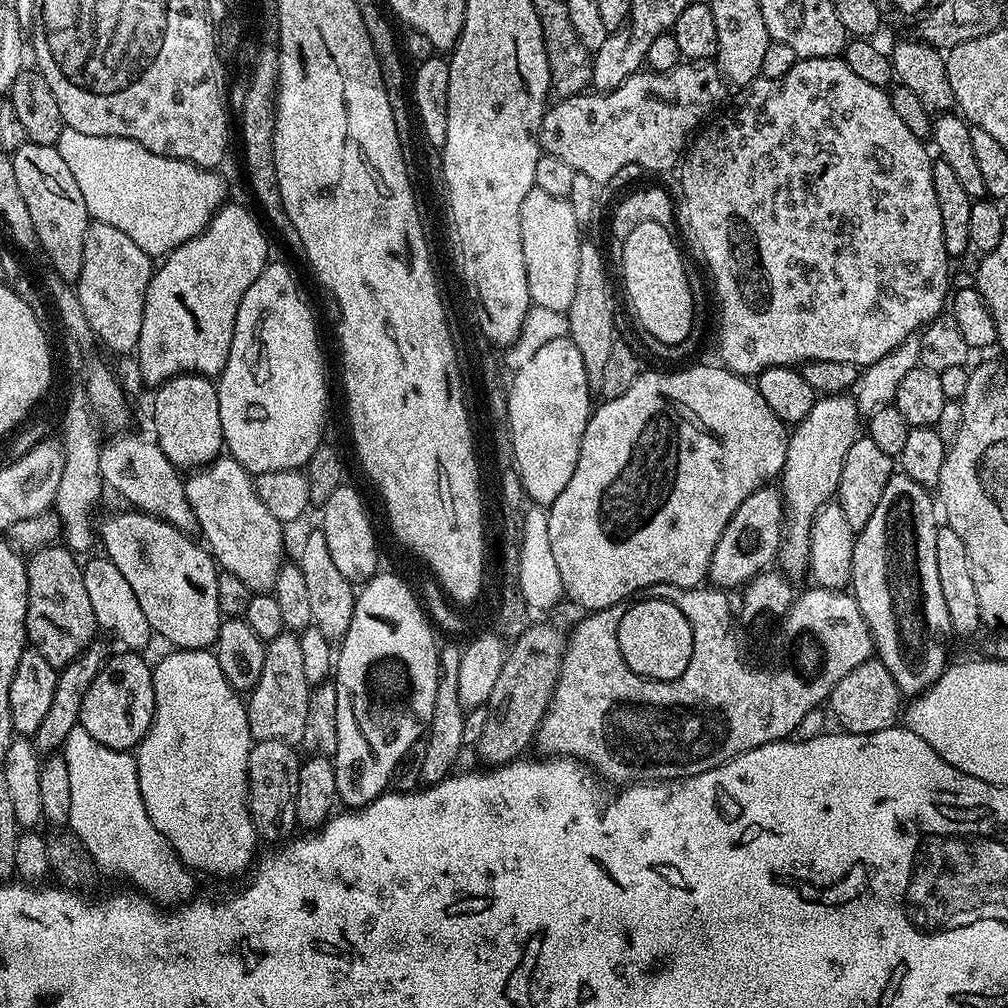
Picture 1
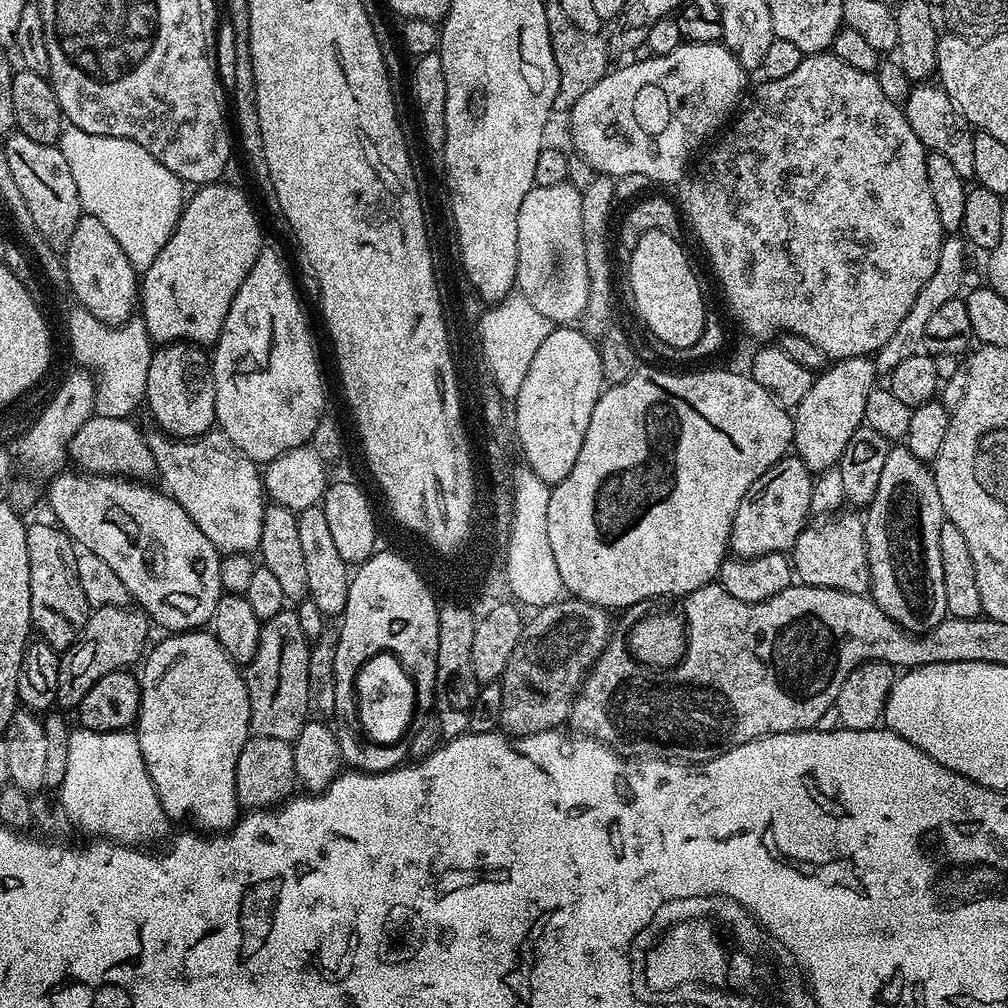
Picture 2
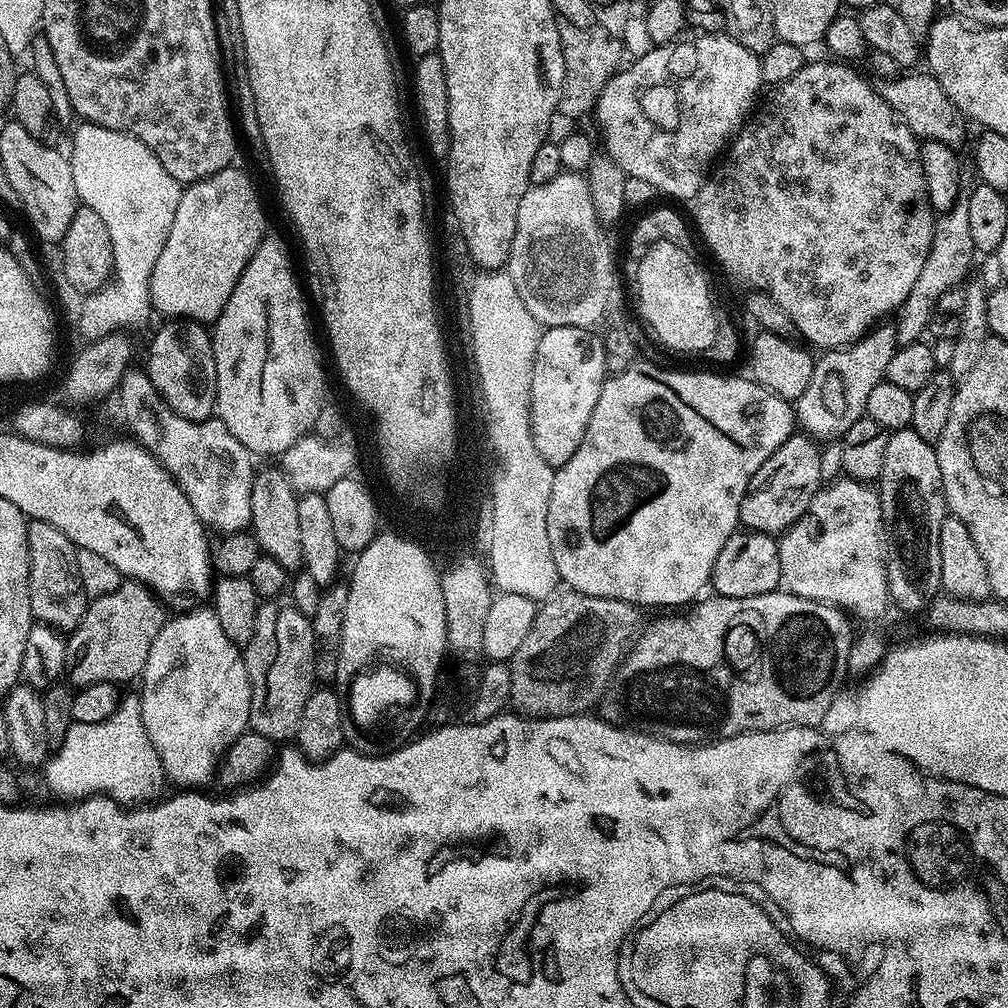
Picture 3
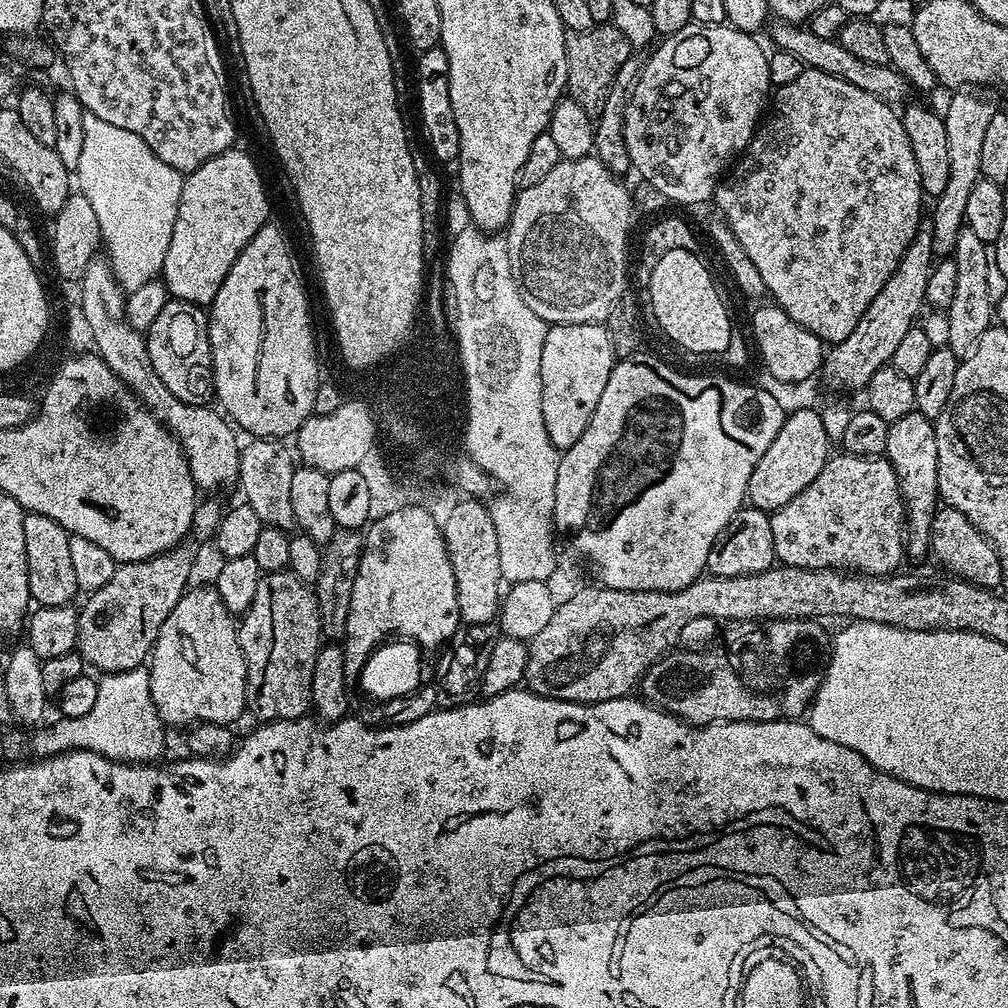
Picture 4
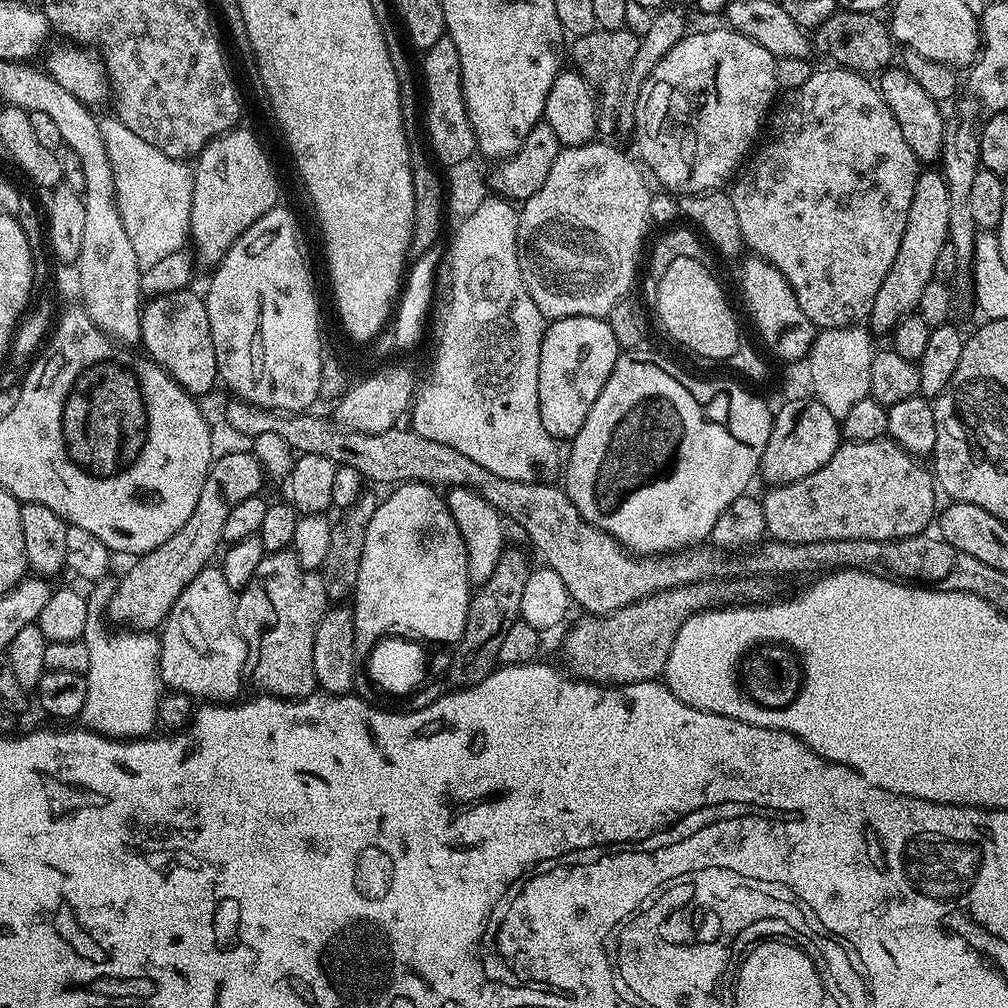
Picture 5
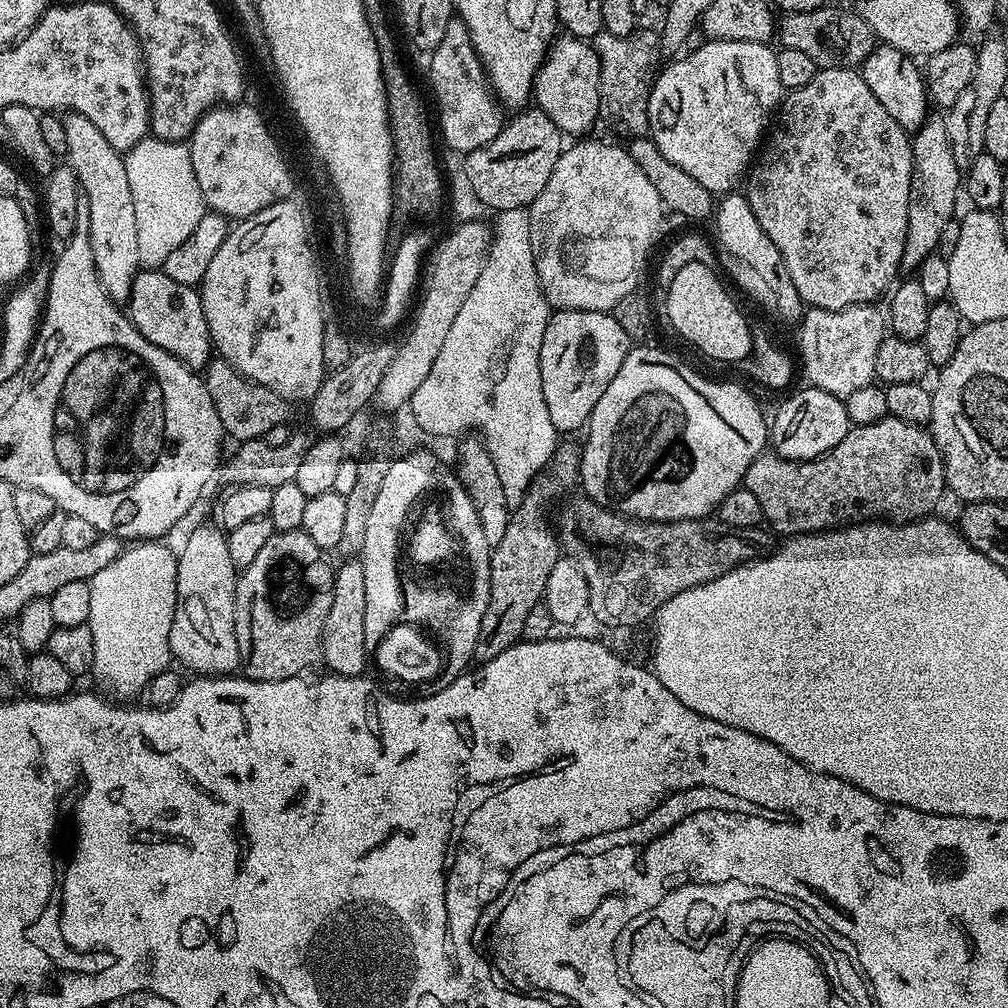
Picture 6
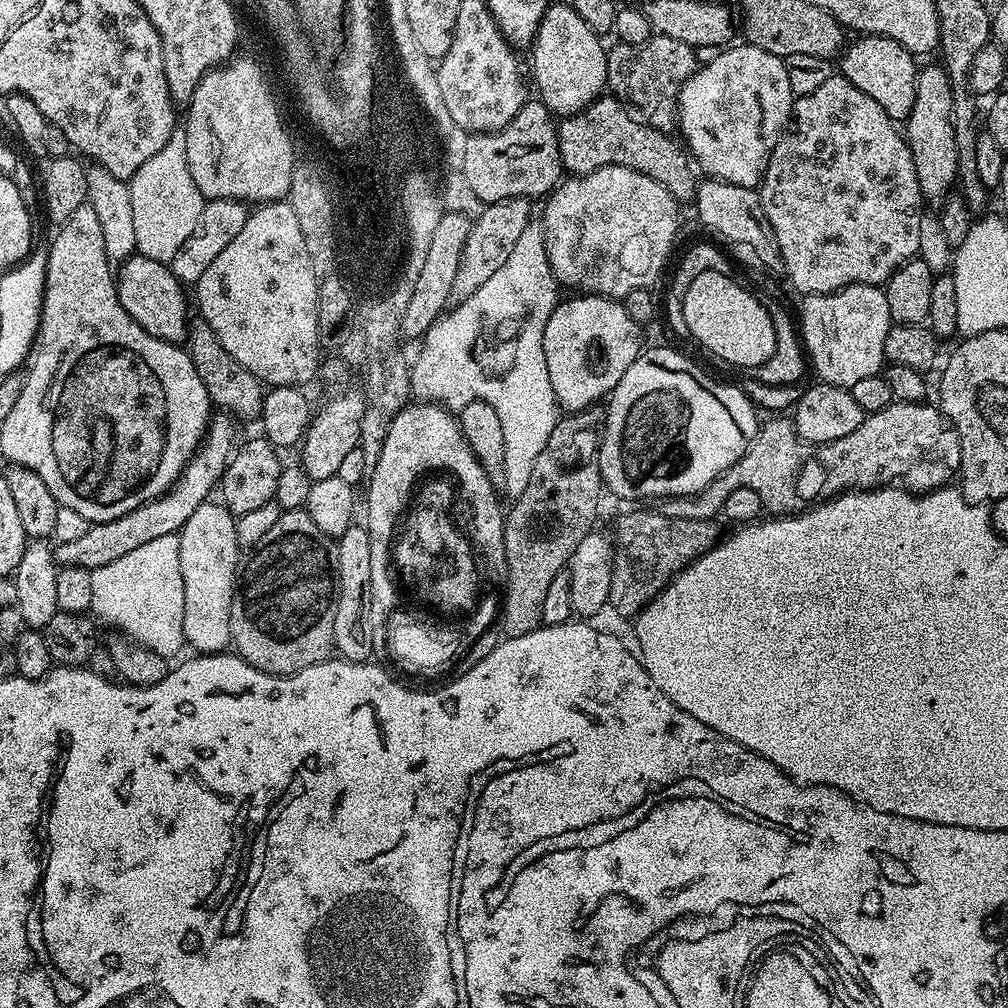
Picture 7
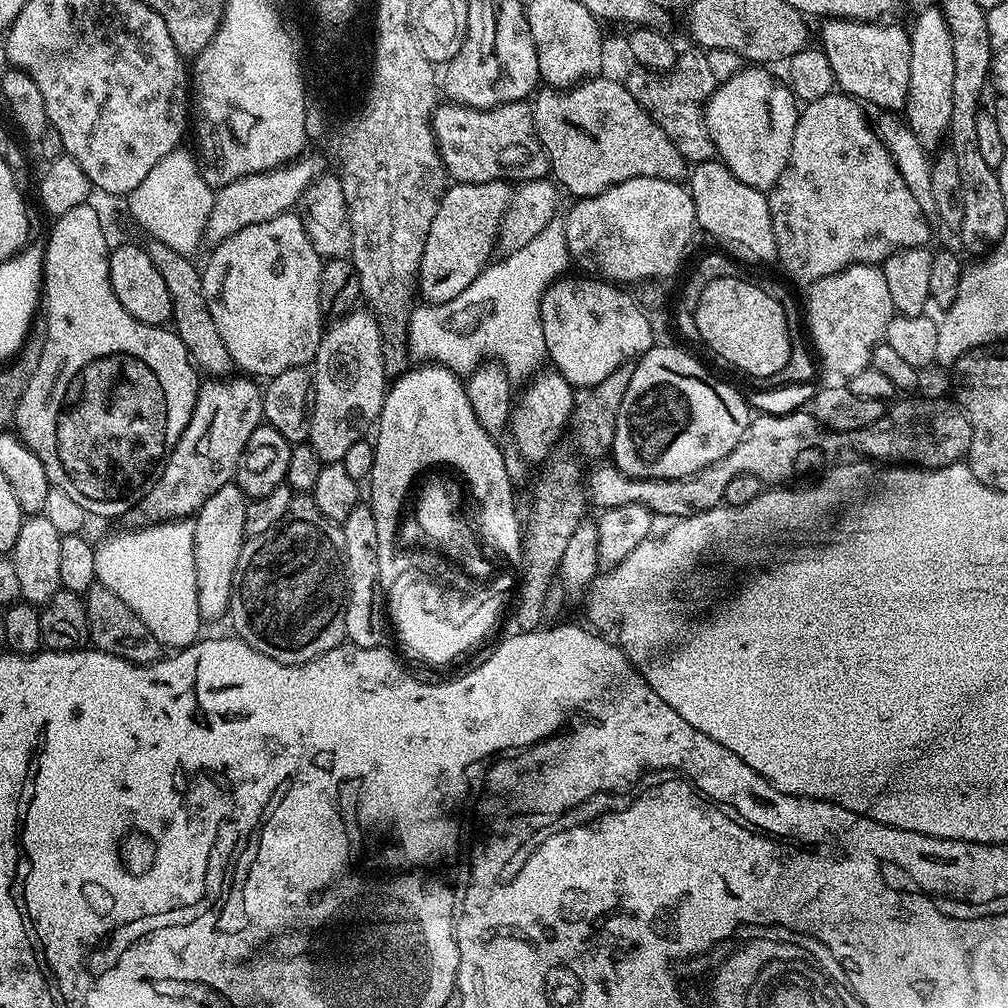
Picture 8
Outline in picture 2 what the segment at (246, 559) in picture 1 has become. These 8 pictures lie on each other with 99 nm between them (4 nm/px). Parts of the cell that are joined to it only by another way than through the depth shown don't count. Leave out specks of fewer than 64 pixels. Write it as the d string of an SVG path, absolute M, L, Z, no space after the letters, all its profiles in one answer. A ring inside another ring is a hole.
M159 430L147 433L150 454L154 454L158 480L161 480L163 491L174 497L178 506L190 514L194 526L210 538L210 542L221 553L247 552L255 553L260 546L263 528L263 514L266 507L266 493L261 469L257 461L251 460L228 435L219 430L204 433L203 436L193 436L191 440L173 438Z

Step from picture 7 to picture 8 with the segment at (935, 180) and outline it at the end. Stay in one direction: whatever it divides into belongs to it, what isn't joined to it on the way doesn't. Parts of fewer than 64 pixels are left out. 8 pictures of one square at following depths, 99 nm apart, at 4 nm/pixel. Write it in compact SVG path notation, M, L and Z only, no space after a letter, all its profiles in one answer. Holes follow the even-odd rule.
M929 6L924 8L916 16L916 21L910 24L910 90L908 91L908 100L905 102L902 109L903 115L906 117L908 129L916 135L918 142L924 147L925 150L937 149L941 141L944 142L948 135L948 127L950 126L950 113L954 106L954 50L950 47L950 30L946 26L946 18L940 12L939 8Z

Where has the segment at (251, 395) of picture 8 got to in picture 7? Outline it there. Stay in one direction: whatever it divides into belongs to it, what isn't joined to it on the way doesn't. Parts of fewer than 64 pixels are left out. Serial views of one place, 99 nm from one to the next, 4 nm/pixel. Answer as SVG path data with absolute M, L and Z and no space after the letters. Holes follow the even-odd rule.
M224 414L218 416L209 419L204 438L200 441L195 456L164 495L130 510L130 514L122 514L122 518L92 524L86 530L86 534L82 534L82 538L74 542L57 543L54 548L57 565L82 566L89 570L110 566L110 562L118 562L122 554L130 554L130 550L138 550L138 546L146 546L146 542L154 542L154 538L177 535L184 527L186 518L190 518L190 514L194 514L194 510L198 510L198 506L202 506L211 497L208 496L211 492L213 495L224 473L224 467L232 459L234 445L237 443L237 421Z

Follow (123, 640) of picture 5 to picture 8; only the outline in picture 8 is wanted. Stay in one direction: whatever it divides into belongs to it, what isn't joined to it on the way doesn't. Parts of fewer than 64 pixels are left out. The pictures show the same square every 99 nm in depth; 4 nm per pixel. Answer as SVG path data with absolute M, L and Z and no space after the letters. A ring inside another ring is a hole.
M165 520L163 524L120 532L96 548L97 581L108 587L150 628L168 650L189 648L201 639L198 578L194 574L193 521Z

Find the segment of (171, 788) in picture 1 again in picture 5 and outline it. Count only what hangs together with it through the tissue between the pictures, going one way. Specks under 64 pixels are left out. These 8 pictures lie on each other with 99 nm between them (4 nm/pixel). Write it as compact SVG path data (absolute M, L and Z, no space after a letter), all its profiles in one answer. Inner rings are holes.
M209 566L199 572L178 594L167 620L162 625L160 636L160 678L171 691L188 693L200 702L232 702L240 692L240 683L245 683L246 642L236 628L236 601L234 590L226 582L218 566Z

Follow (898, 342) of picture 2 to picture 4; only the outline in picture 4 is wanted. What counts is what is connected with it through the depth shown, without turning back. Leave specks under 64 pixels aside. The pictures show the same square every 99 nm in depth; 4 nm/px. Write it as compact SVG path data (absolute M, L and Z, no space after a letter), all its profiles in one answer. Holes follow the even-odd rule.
M956 90L951 93L948 100L948 109L943 109L944 125L946 126L946 146L950 150L950 178L946 181L946 186L942 189L942 194L935 197L932 208L932 250L937 257L948 258L953 255L955 242L958 234L966 227L964 215L966 214L966 202L970 198L970 193L974 191L974 186L980 179L980 167L982 166L982 142L986 138L986 129L990 127L990 118L998 111L997 105L992 105L984 96L979 96L976 90Z

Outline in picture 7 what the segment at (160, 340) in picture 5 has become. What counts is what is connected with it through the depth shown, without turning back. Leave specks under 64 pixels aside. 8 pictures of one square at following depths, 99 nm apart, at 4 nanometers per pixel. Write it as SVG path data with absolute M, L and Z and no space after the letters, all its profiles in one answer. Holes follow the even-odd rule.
M133 254L119 265L115 277L118 298L126 314L130 314L146 334L154 334L154 338L162 338L171 344L183 345L187 341L190 300L184 297L185 285L180 283L165 261Z

